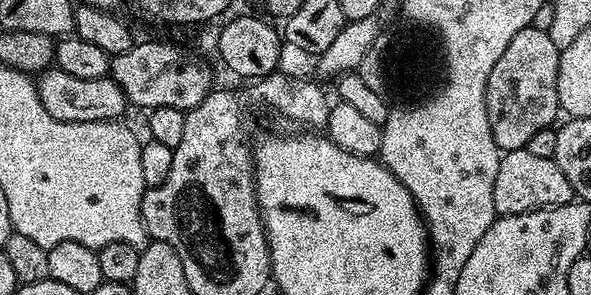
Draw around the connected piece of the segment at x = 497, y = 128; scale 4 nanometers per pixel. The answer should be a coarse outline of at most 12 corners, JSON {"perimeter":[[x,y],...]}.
{"perimeter":[[523,28],[486,82],[501,153],[562,112],[561,48]]}

